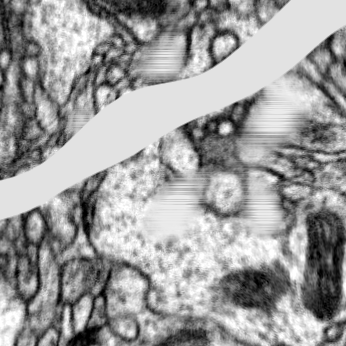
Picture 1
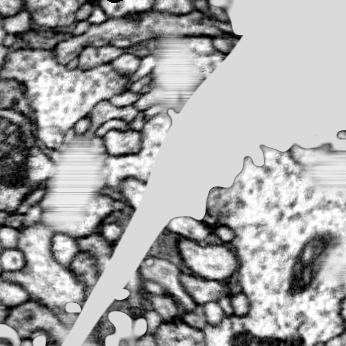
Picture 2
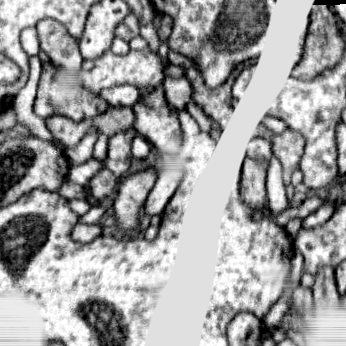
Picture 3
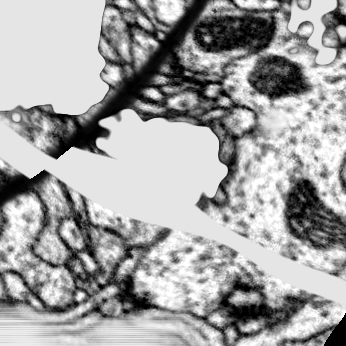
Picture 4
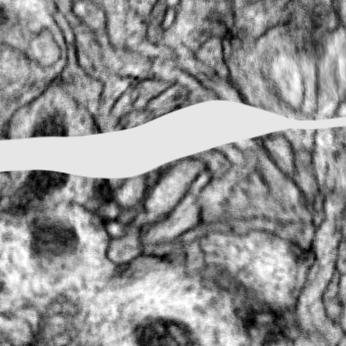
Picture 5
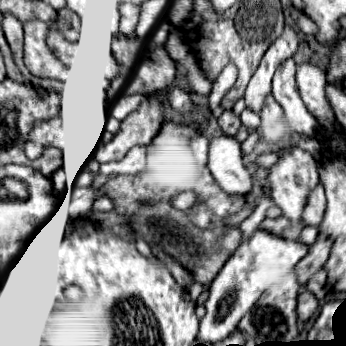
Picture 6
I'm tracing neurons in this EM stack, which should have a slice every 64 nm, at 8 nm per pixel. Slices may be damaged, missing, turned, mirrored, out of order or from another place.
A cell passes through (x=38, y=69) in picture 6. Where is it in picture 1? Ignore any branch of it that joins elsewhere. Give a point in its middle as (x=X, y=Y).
(x=222, y=44)

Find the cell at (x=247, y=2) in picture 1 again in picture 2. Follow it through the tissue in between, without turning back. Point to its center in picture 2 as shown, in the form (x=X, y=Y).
(x=15, y=259)

